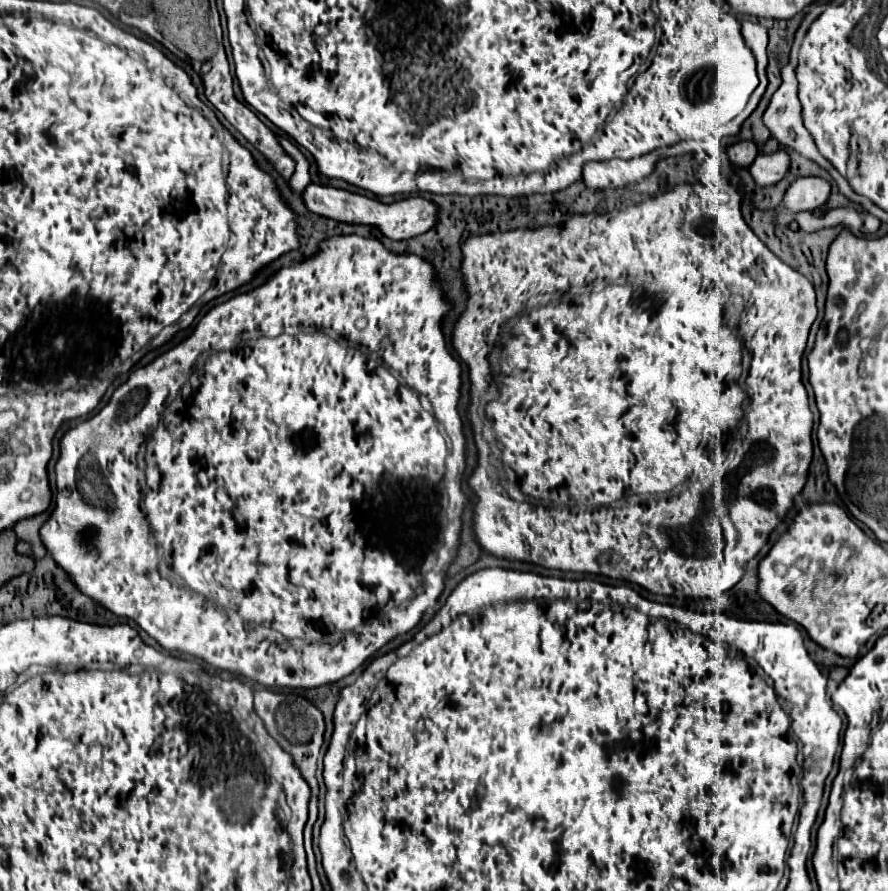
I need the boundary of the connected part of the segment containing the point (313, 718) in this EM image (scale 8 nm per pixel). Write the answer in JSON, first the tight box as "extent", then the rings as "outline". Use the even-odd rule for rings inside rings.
{"extent":[255,689,325,861],"outline":[[[269,689],[255,691],[255,713],[263,719],[263,725],[265,725],[267,733],[281,745],[283,751],[287,751],[293,757],[297,769],[301,771],[303,779],[311,787],[309,821],[305,825],[305,851],[307,851],[307,859],[315,861],[315,855],[313,855],[313,849],[311,849],[311,829],[313,829],[313,823],[317,821],[319,785],[317,785],[317,779],[315,779],[315,771],[317,771],[317,757],[319,757],[319,749],[323,745],[323,733],[325,733],[323,715],[321,715],[321,711],[315,705],[311,705],[301,695],[295,695],[295,693],[275,693],[275,691],[269,691]]]}

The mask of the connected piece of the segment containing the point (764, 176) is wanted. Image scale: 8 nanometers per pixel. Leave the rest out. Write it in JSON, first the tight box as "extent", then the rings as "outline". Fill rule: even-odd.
{"extent":[749,151,789,187],"outline":[[[777,151],[771,155],[765,155],[765,153],[757,155],[757,159],[749,167],[749,173],[759,187],[771,187],[785,177],[787,169],[789,169],[787,153]]]}

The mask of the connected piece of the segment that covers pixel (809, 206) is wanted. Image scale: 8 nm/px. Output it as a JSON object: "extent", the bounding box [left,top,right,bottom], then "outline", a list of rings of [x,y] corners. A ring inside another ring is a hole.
{"extent":[783,177,829,213],"outline":[[[799,177],[795,179],[783,199],[783,209],[797,213],[797,211],[813,211],[825,205],[829,197],[829,183],[819,177]]]}

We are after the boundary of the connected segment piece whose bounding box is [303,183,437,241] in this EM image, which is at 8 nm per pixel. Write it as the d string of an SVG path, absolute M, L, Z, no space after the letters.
M307 185L307 189L303 191L303 201L305 207L321 217L329 217L335 221L343 221L343 223L363 223L363 225L375 225L383 231L383 235L387 235L389 239L409 239L409 237L417 237L421 233L425 233L433 223L435 223L435 205L421 199L421 197L411 197L411 199L403 199L391 205L383 205L375 199L363 197L363 195L355 195L343 189L335 189L335 187L323 187L323 185Z

